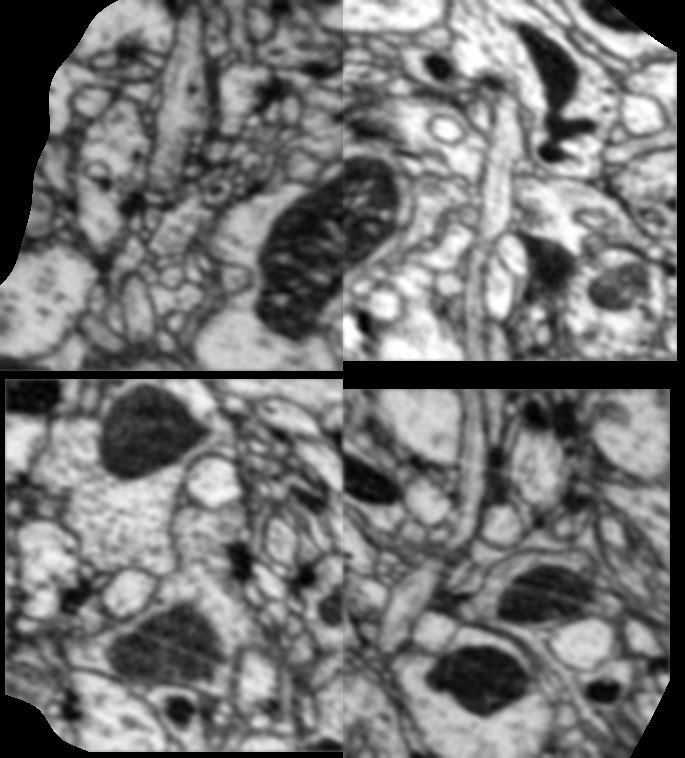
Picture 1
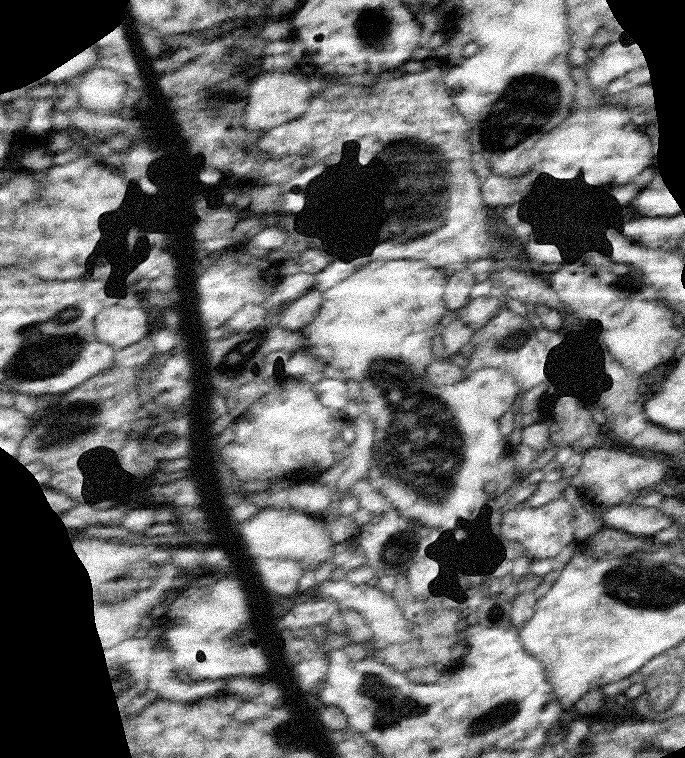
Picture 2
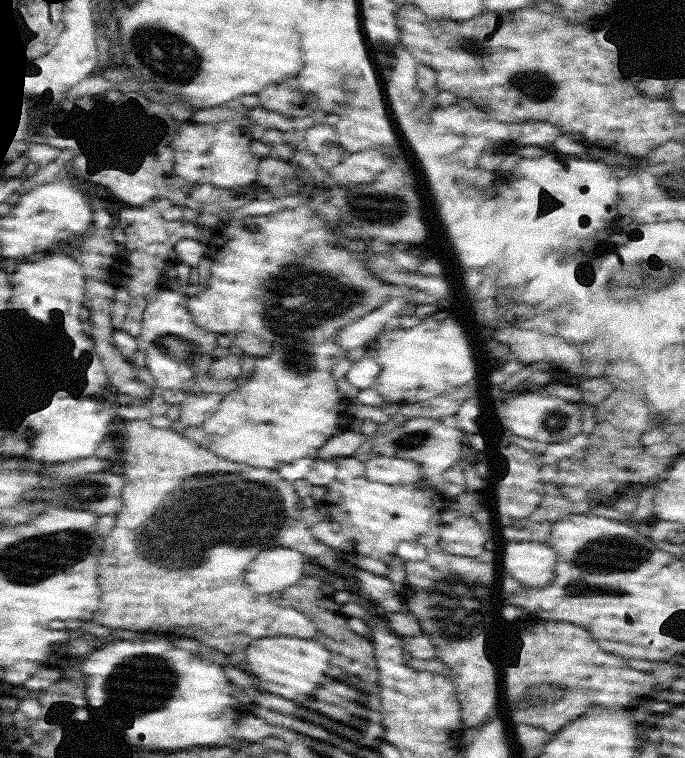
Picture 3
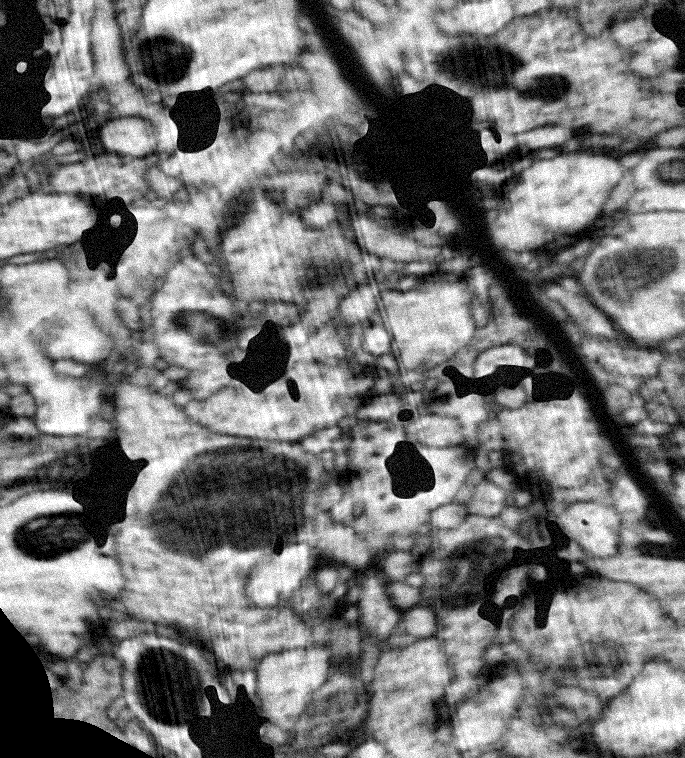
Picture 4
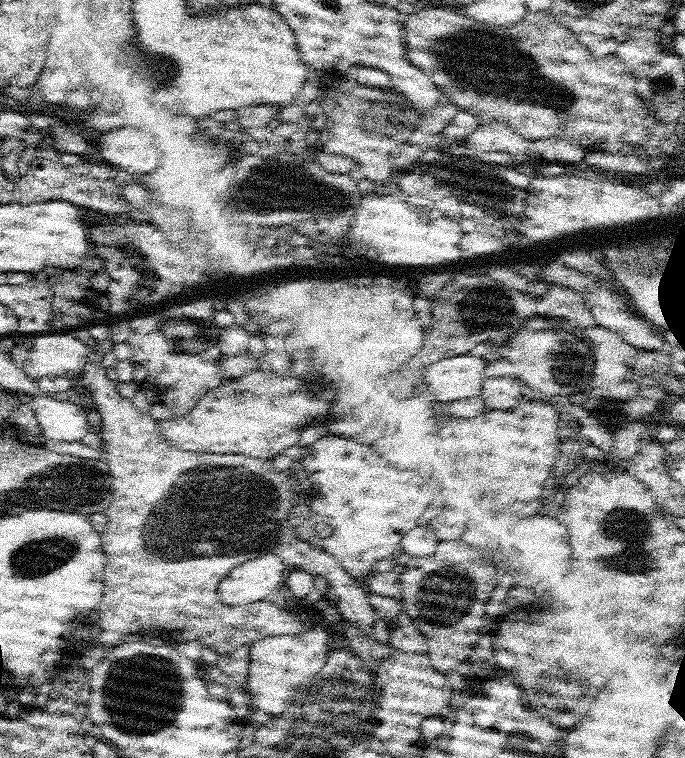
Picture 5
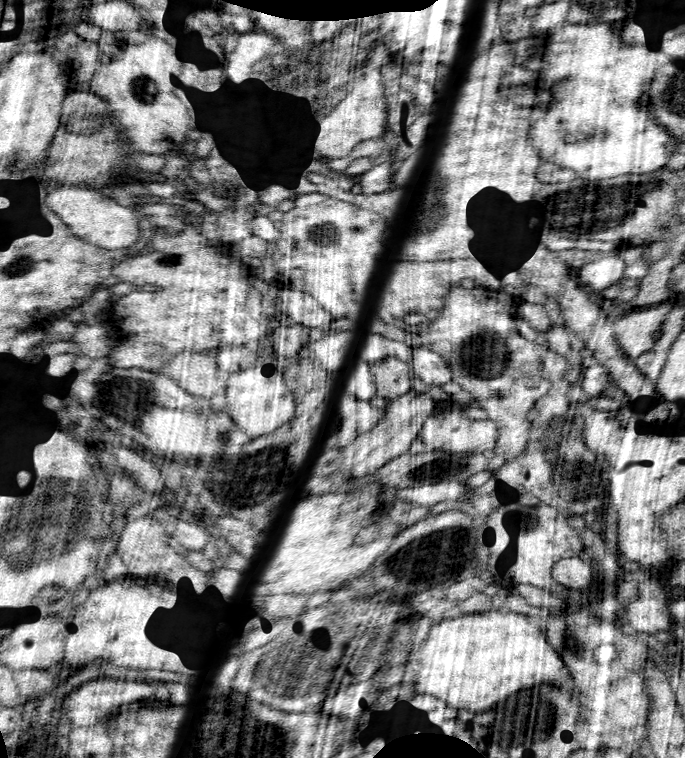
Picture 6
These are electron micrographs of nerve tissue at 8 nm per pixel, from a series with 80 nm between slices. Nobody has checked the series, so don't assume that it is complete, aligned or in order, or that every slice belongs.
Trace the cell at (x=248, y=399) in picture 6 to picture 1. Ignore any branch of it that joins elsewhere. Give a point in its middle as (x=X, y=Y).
(x=425, y=503)

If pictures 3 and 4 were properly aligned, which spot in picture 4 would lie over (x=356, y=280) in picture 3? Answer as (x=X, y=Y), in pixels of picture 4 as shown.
(x=360, y=246)

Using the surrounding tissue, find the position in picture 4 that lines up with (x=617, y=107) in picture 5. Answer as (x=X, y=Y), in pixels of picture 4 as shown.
(x=608, y=90)

